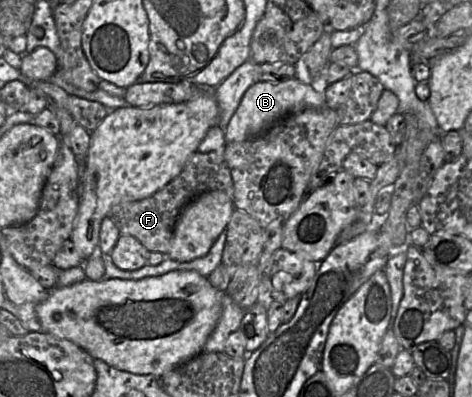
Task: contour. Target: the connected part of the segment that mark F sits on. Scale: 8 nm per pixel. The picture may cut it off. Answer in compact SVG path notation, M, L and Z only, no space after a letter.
M224 149L209 153L195 152L180 174L162 189L145 199L124 201L115 205L108 217L114 222L121 235L134 237L149 252L167 255L181 212L194 198L209 191L222 191L233 200L234 185L224 157Z

